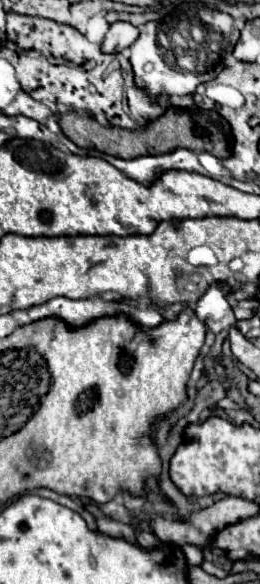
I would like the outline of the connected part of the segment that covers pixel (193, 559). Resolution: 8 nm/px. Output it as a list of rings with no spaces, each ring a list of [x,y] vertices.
[[[187,544],[185,546],[185,556],[189,560],[191,566],[201,566],[203,564],[203,550],[201,546],[193,546],[193,544]]]

